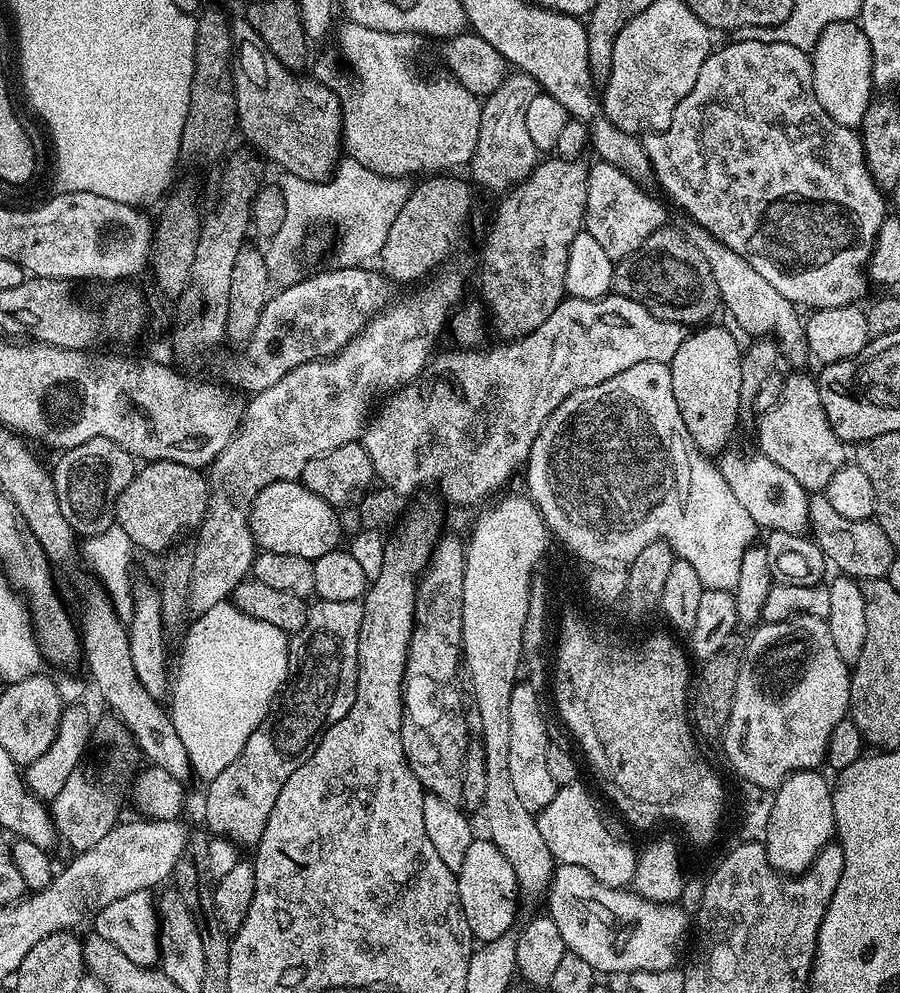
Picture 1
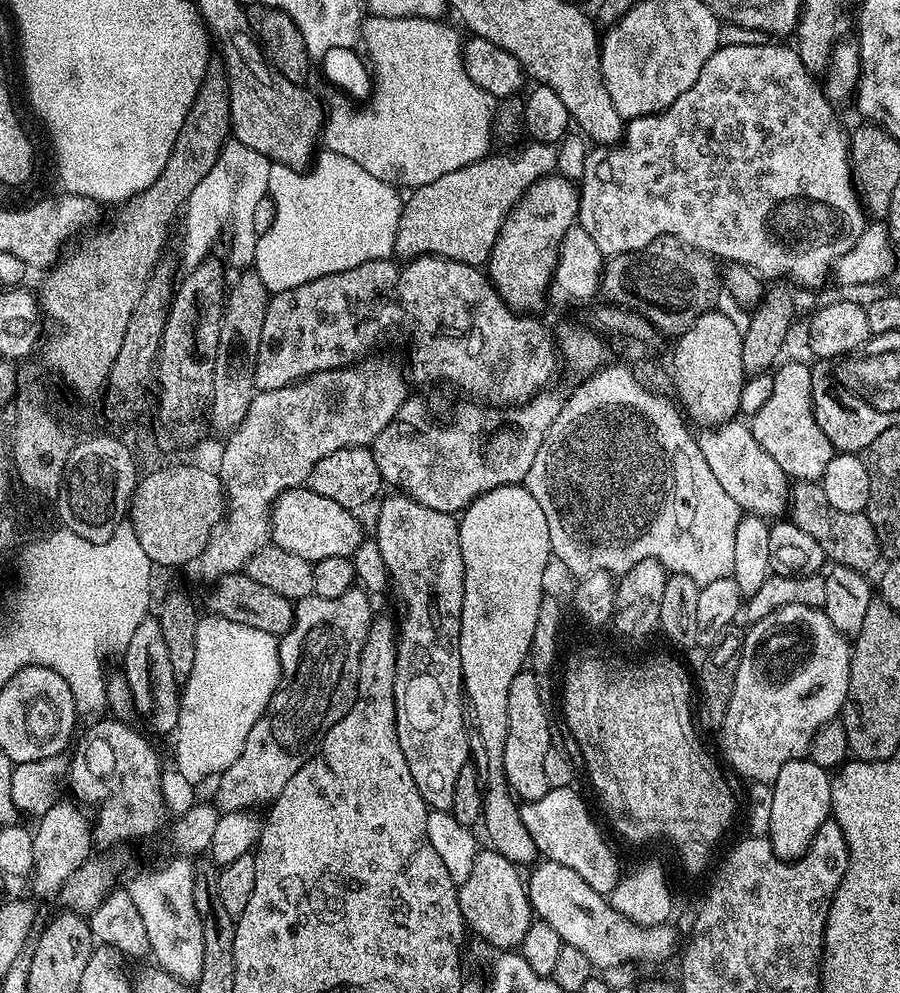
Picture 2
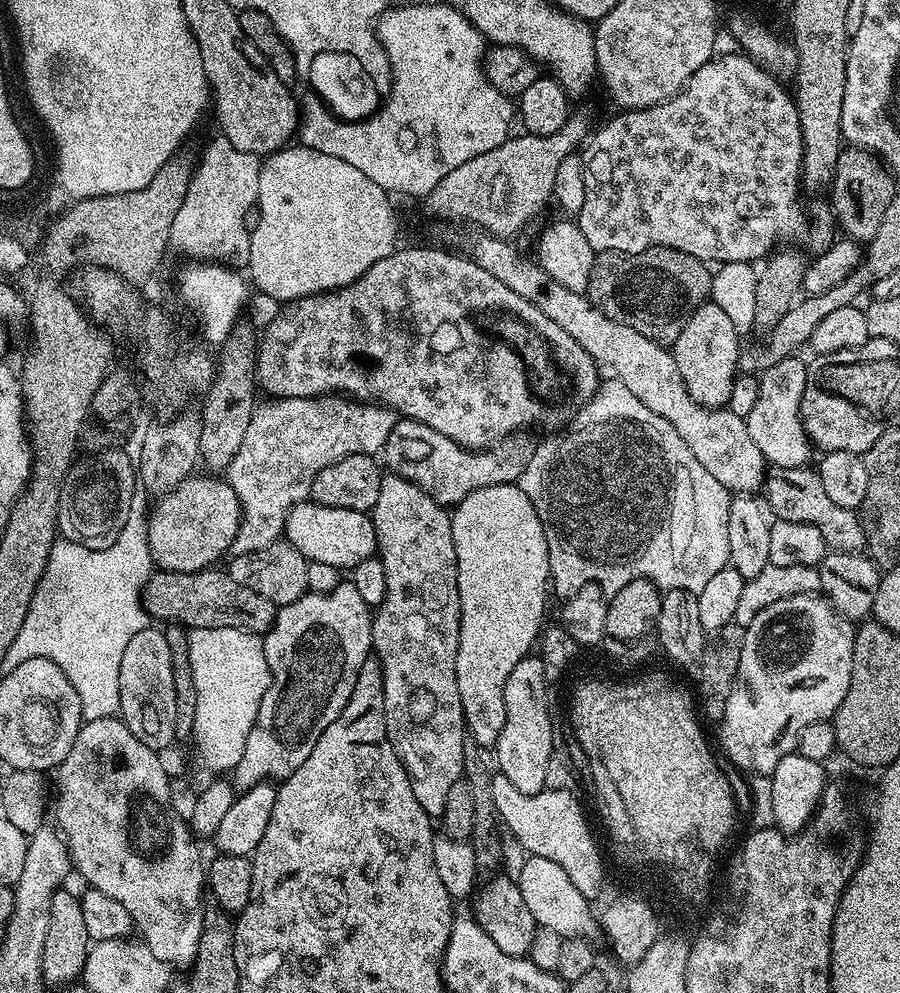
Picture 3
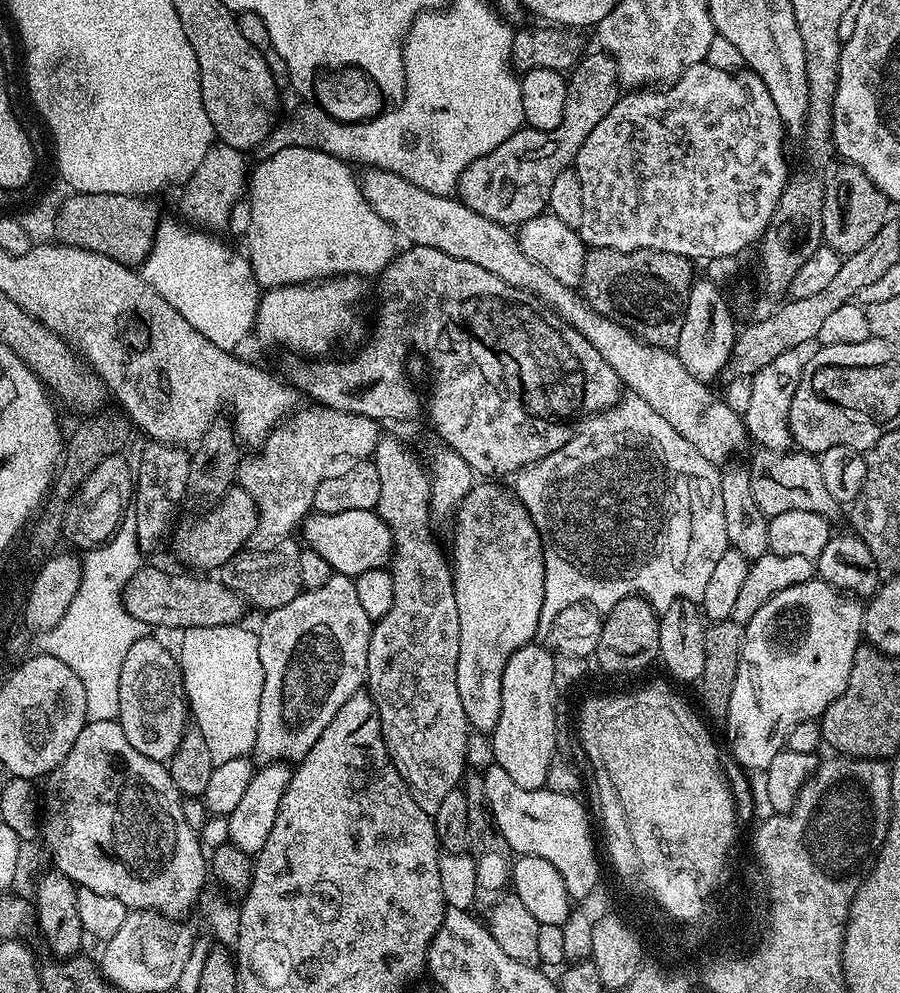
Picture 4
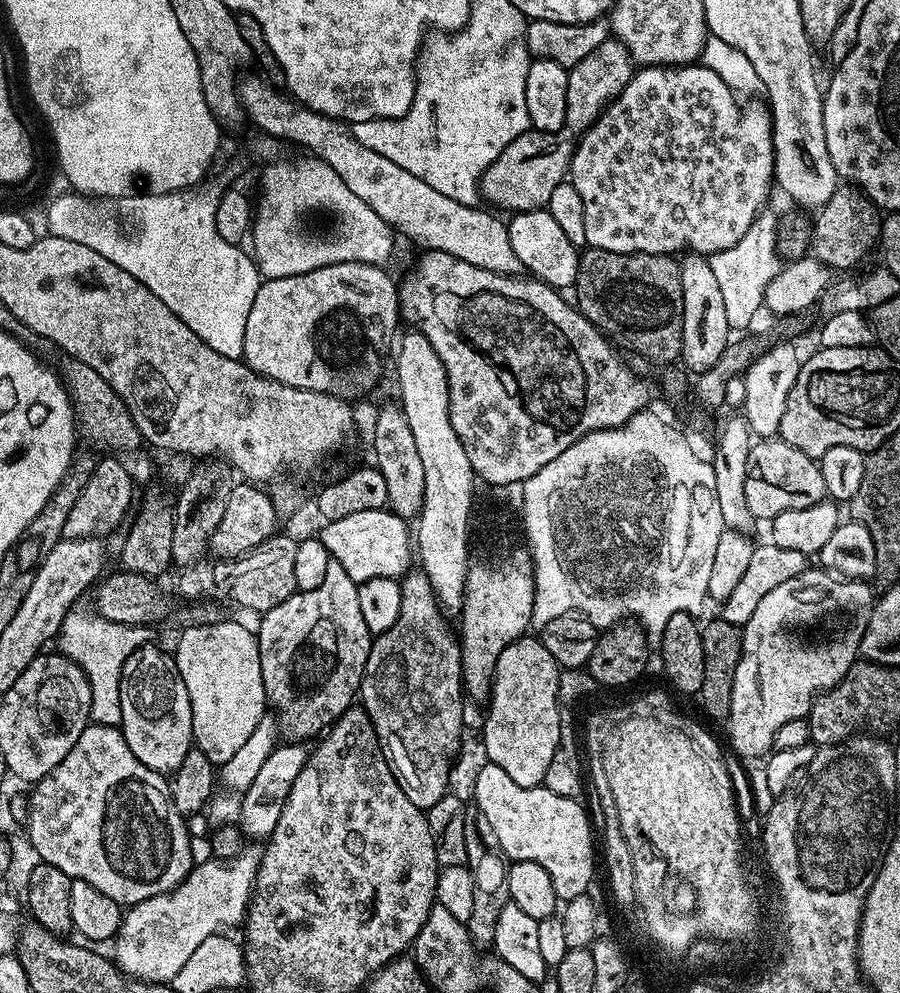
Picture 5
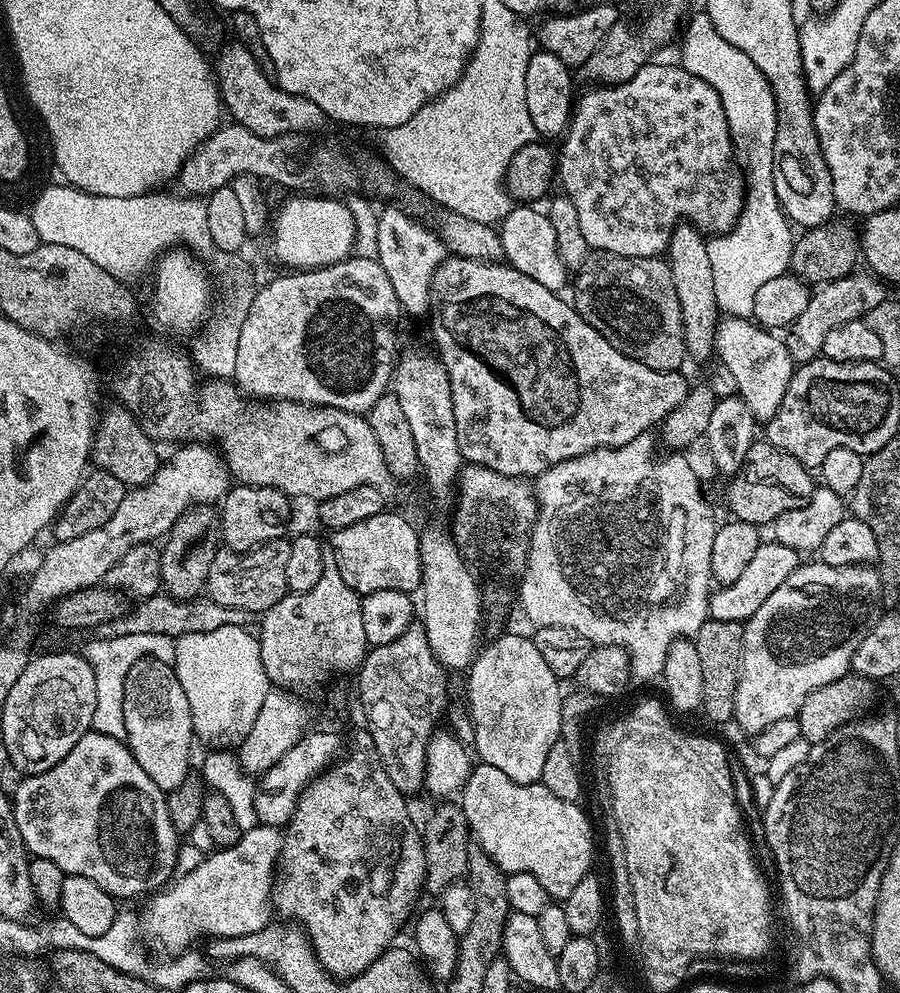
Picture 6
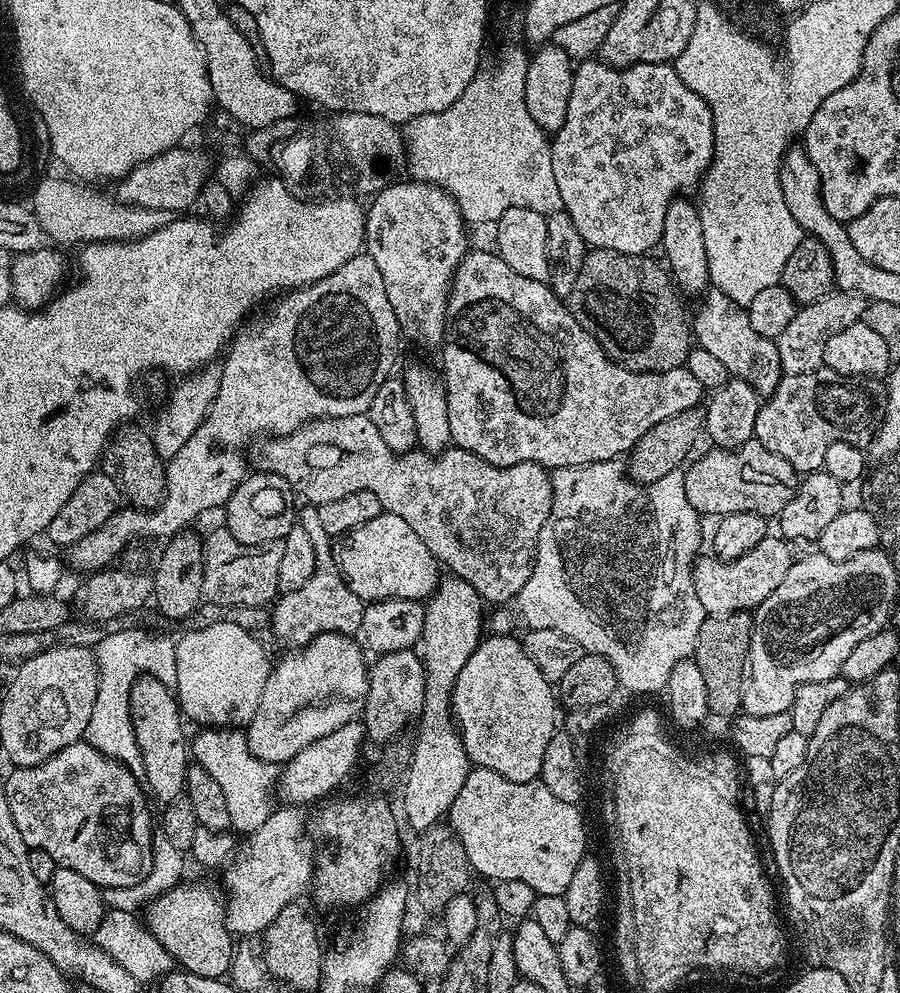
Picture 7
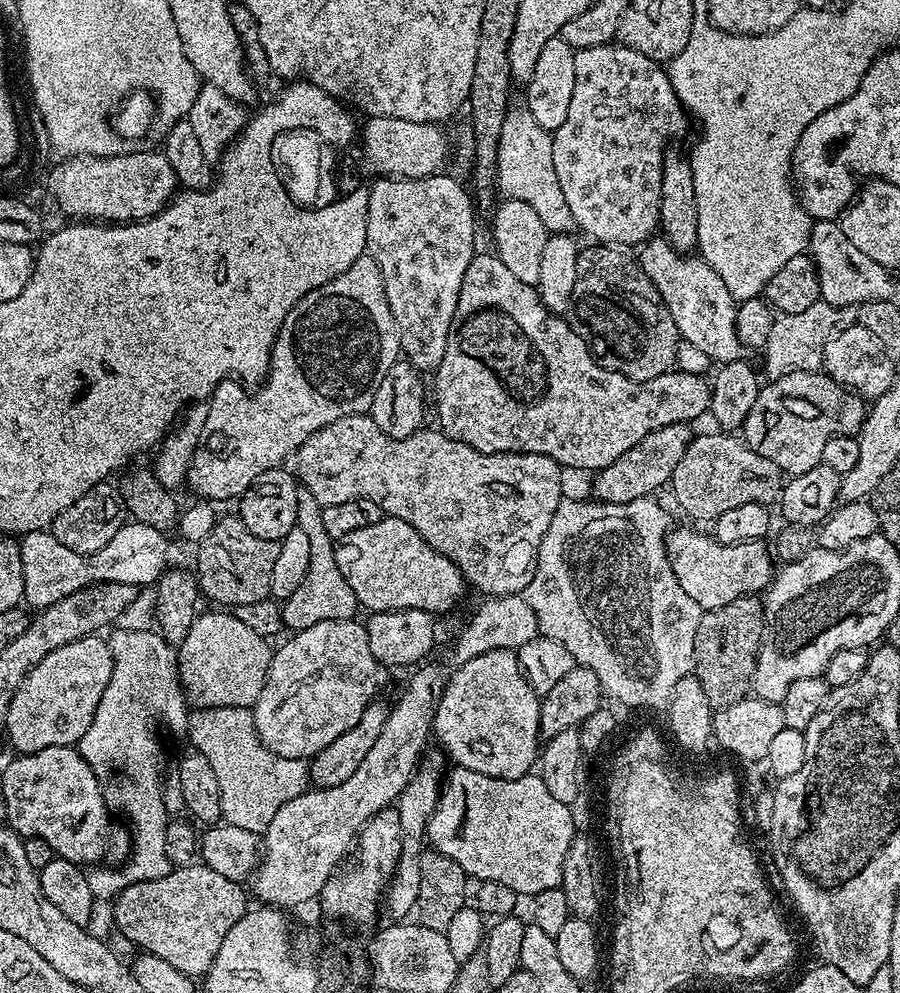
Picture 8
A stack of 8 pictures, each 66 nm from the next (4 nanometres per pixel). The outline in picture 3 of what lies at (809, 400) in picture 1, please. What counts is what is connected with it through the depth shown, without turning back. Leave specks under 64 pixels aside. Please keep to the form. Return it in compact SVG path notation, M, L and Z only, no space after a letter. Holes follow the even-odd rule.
M793 354L782 358L782 362L770 366L762 373L759 377L757 401L747 417L750 438L754 438L758 450L762 450L765 461L778 468L803 468L811 461L808 459L814 453L814 445L809 440L800 417L808 364L798 357L799 355Z

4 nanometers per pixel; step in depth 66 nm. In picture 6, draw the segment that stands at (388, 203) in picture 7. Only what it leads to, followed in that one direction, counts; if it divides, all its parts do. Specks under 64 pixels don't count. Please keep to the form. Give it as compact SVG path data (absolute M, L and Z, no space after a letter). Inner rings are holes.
M380 208L377 218L377 254L382 270L386 270L386 278L390 278L390 286L394 286L394 294L398 298L401 309L412 316L420 316L429 311L432 304L432 279L434 270L446 258L444 241L440 239L435 227L427 228L420 220L415 220L408 212L400 208Z

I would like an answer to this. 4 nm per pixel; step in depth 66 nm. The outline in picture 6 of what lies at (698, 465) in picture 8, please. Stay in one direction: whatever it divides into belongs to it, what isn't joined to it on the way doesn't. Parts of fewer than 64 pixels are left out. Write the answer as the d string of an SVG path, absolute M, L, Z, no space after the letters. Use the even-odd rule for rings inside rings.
M757 439L746 450L746 456L738 474L728 484L728 508L738 520L757 526L771 525L786 510L805 504L810 498L814 481L813 473L798 458L775 448L767 439Z

